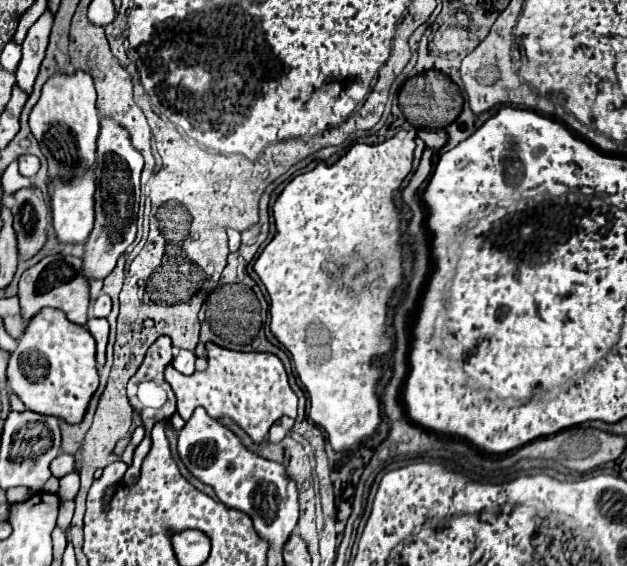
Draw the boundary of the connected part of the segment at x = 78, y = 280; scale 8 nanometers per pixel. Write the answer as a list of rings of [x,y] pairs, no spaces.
[[[57,253],[41,259],[35,267],[27,269],[21,275],[19,301],[21,301],[23,319],[31,319],[41,309],[53,307],[53,309],[61,309],[71,323],[85,325],[87,309],[89,309],[89,283],[87,277],[83,277],[83,261],[67,253]]]

